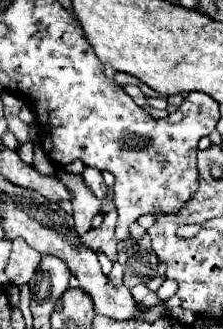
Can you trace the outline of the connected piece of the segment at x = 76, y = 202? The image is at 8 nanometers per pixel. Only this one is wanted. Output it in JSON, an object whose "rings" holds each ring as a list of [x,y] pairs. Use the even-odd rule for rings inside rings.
{"rings":[[[57,172],[57,174],[59,174],[59,178],[63,178],[63,182],[67,182],[71,194],[75,194],[75,198],[71,200],[73,210],[75,210],[73,218],[75,218],[75,232],[81,236],[91,230],[91,220],[99,212],[101,200],[95,198],[91,194],[91,190],[87,190],[87,186],[83,186],[81,176],[71,176],[65,172]]]}

